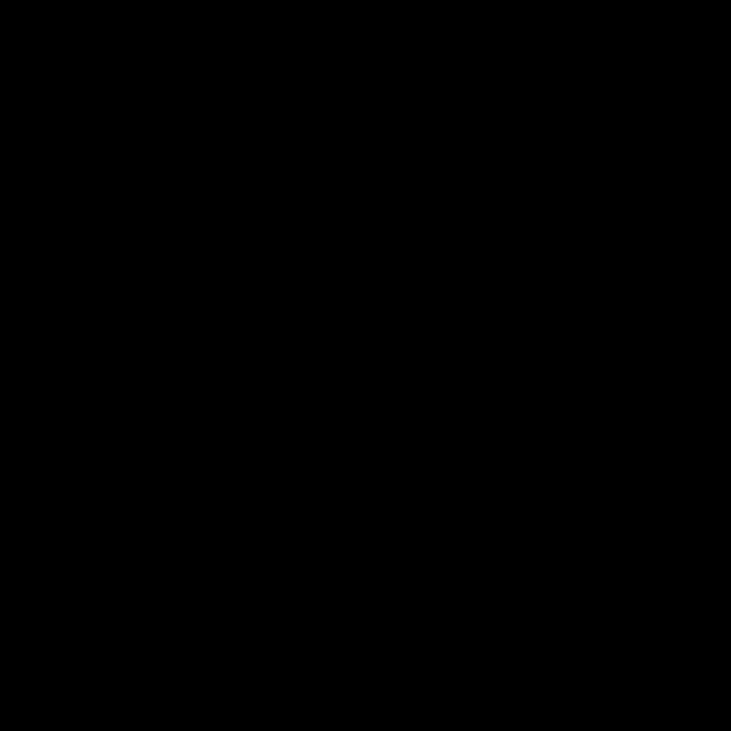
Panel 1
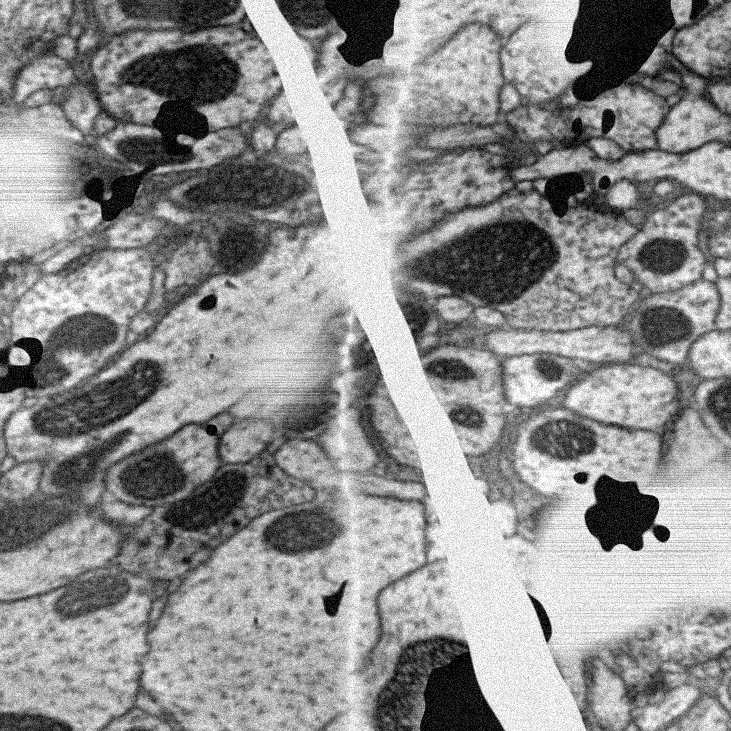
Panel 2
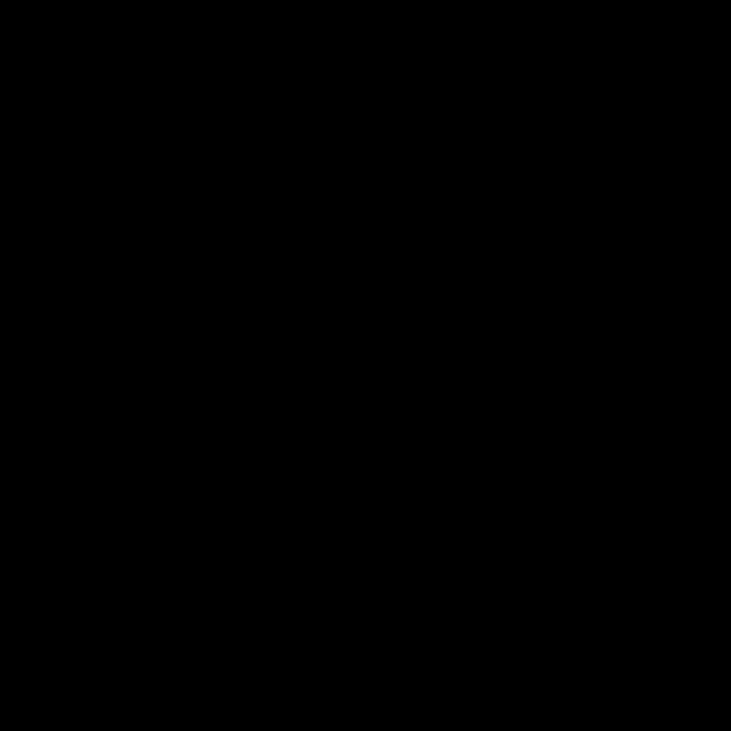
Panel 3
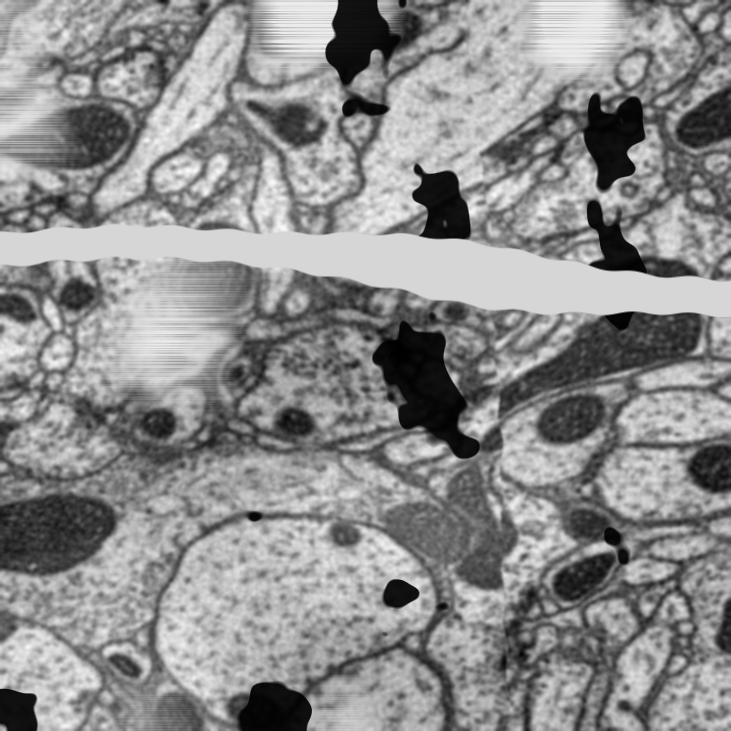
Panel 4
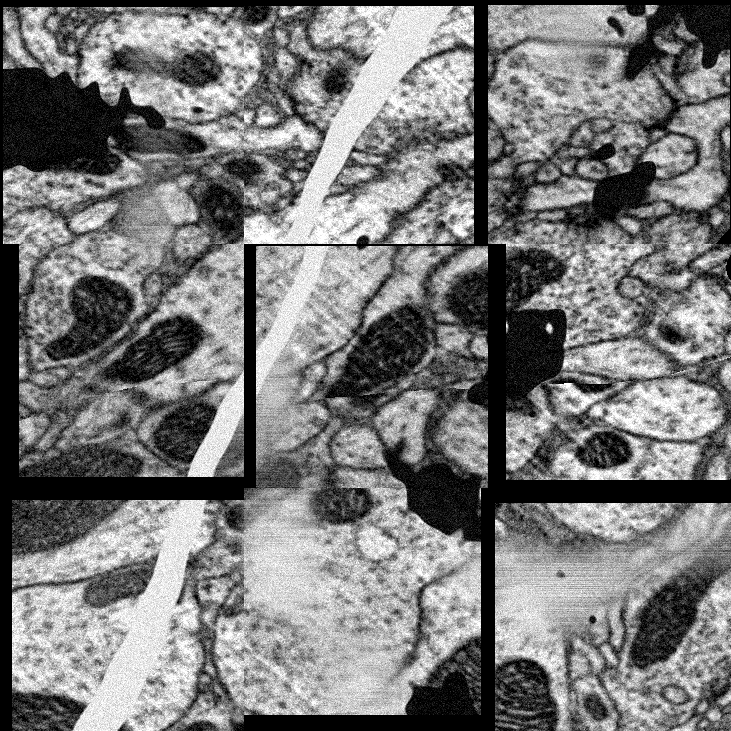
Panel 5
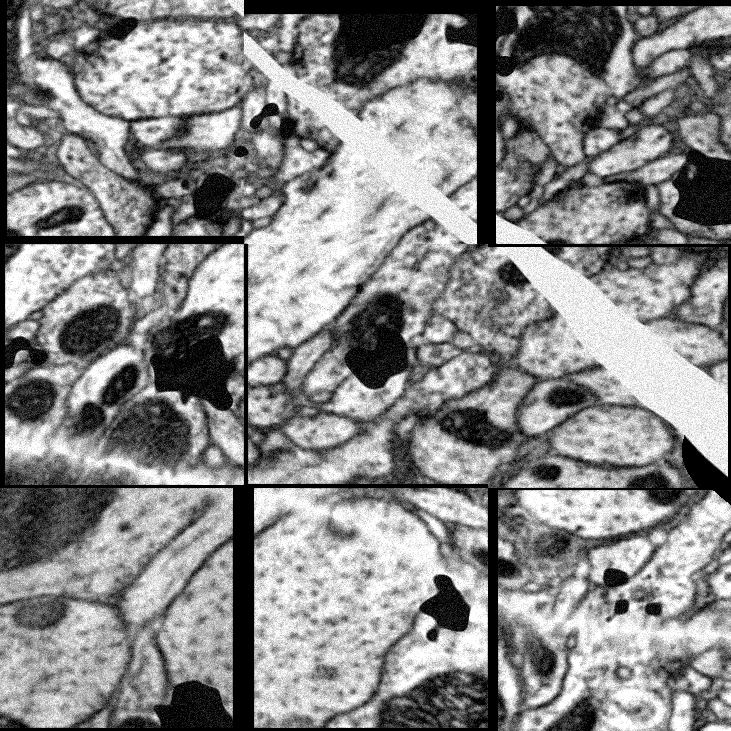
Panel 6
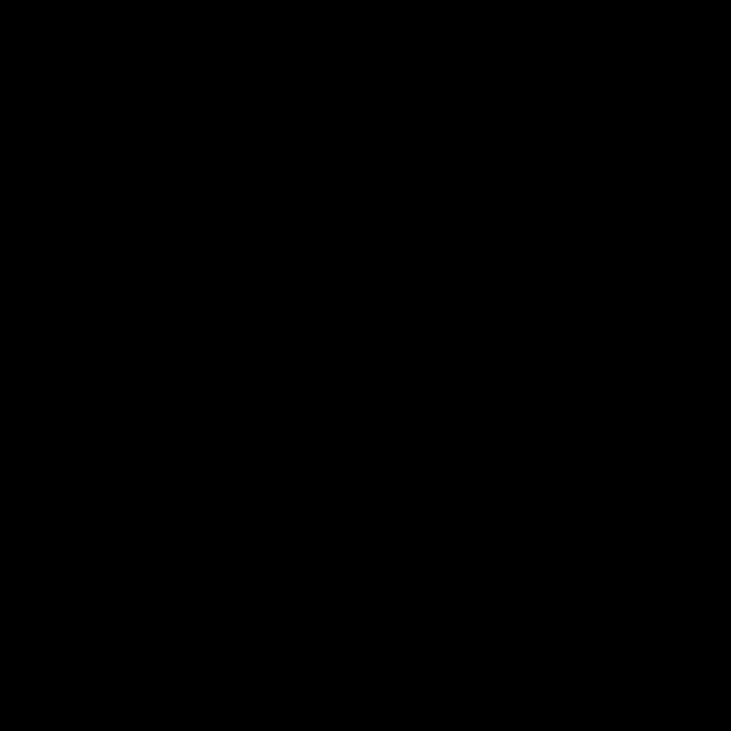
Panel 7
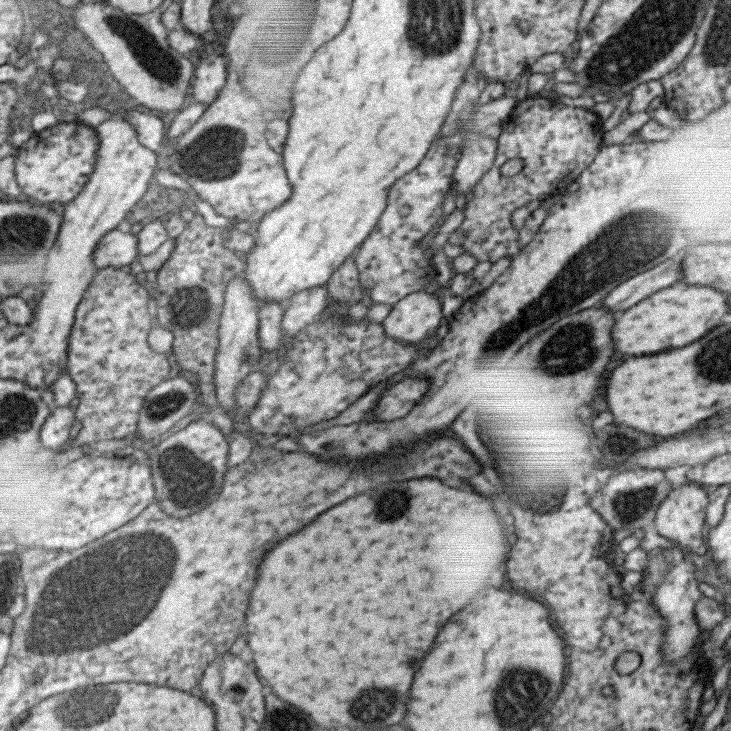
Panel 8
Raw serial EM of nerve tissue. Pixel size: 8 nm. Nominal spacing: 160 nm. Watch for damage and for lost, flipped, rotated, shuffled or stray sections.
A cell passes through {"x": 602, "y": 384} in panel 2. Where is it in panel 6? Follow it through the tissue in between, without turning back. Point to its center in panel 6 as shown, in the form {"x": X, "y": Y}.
{"x": 632, "y": 436}

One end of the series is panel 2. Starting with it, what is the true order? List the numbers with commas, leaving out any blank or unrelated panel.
2, 5, 6, 8, 4

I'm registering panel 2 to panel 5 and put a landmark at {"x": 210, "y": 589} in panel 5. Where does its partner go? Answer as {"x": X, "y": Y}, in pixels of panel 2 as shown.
{"x": 149, "y": 589}

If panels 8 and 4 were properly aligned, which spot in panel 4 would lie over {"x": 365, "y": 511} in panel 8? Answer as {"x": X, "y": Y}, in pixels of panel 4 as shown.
{"x": 318, "y": 533}

